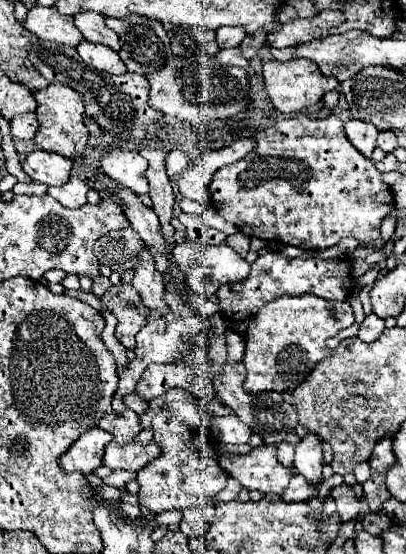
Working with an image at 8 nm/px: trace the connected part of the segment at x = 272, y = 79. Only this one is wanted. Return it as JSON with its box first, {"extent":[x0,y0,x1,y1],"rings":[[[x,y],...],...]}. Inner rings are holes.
{"extent":[262,58,340,114],"rings":[[[296,58],[296,60],[288,60],[288,62],[270,60],[262,68],[262,78],[264,78],[264,86],[266,86],[266,92],[272,100],[272,104],[284,114],[300,112],[310,106],[316,106],[322,100],[324,92],[336,90],[336,86],[340,84],[336,78],[324,76],[318,70],[318,66],[314,66],[314,62],[310,62],[308,58]]]}

